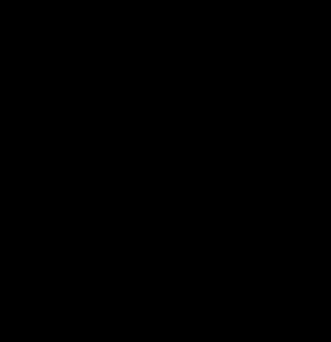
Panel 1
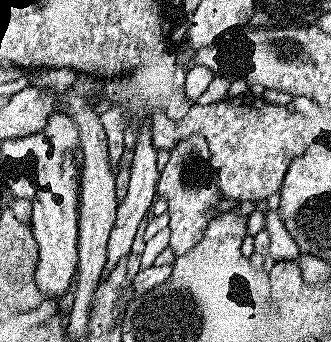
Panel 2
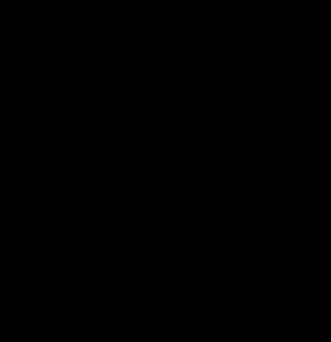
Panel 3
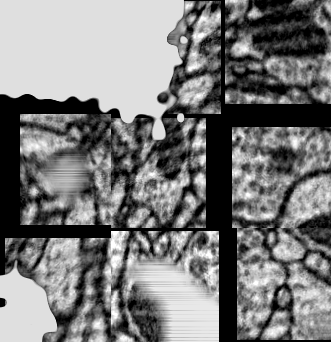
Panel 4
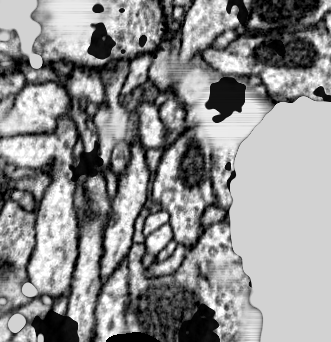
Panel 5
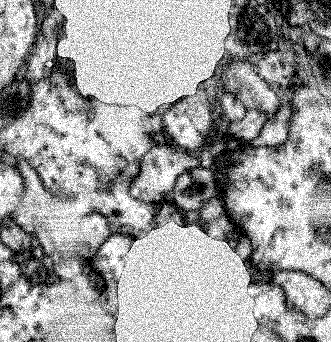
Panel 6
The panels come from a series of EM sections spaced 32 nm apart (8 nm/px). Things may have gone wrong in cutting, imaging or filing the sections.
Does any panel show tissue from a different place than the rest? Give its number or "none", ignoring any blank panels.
6

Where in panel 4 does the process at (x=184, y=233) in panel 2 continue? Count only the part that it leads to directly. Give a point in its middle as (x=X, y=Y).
(x=161, y=181)

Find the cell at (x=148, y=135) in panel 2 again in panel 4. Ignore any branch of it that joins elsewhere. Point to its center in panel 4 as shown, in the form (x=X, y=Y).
(x=113, y=242)

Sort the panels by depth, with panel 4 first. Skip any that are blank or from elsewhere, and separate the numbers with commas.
4, 5, 2

